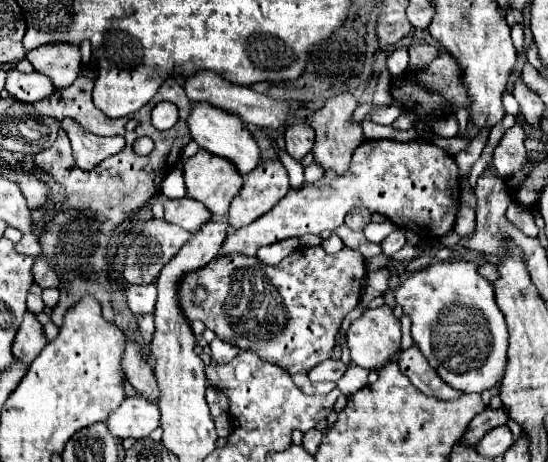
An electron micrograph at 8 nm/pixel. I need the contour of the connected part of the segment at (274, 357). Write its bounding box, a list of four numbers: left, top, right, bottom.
[178,247,364,395]

